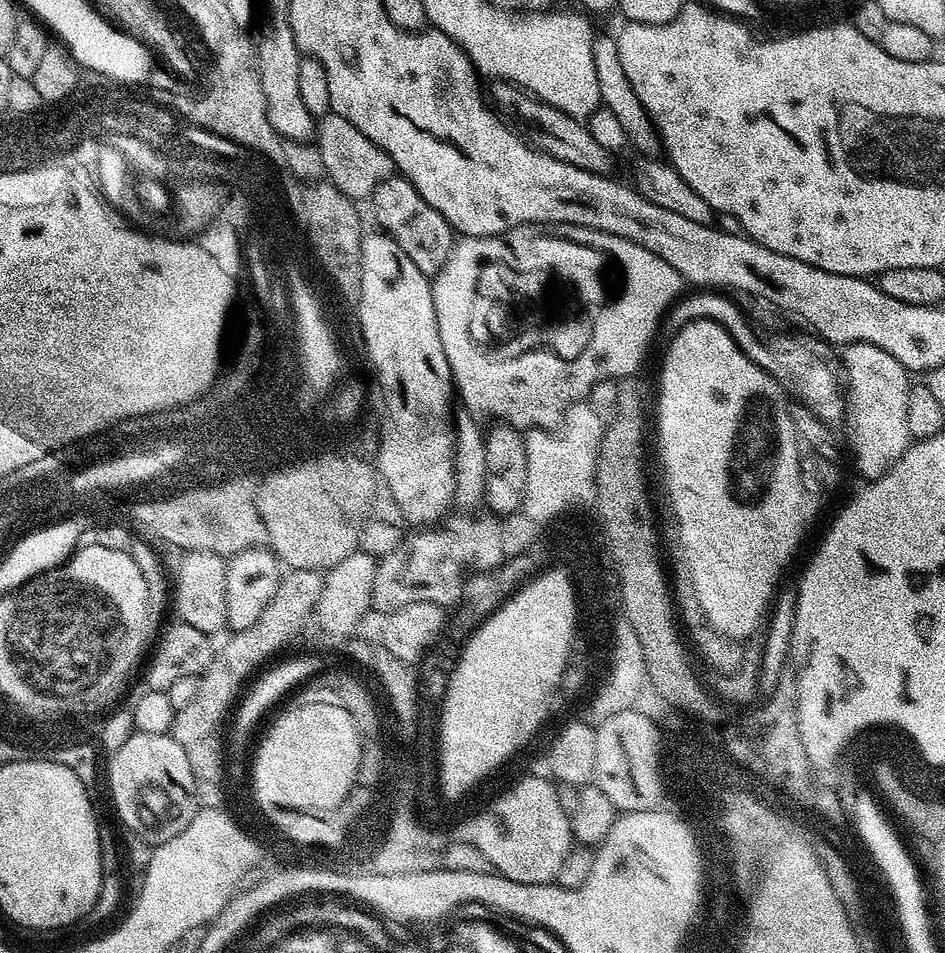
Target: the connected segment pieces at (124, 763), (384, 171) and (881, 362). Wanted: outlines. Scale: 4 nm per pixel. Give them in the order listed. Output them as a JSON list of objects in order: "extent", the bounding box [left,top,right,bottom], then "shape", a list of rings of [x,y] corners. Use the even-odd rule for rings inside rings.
[{"extent":[106,731,201,846],"shape":[[[133,731],[132,736],[126,738],[126,742],[122,742],[122,746],[118,746],[118,750],[111,753],[107,758],[109,760],[108,764],[106,760],[106,784],[108,780],[108,788],[112,791],[112,804],[116,807],[116,812],[120,815],[121,822],[129,828],[128,832],[131,833],[131,835],[140,837],[151,846],[157,846],[170,842],[175,835],[182,833],[182,830],[185,830],[186,826],[189,826],[191,819],[194,818],[196,812],[201,808],[199,796],[196,793],[197,780],[194,776],[194,771],[190,768],[186,748],[178,743],[171,734],[166,732],[162,734],[146,734],[145,732]]]},{"extent":[315,114,394,202],"shape":[[[329,114],[319,117],[315,125],[315,148],[320,152],[327,179],[353,202],[375,197],[377,188],[394,175],[392,159],[383,152],[358,126],[350,126],[346,118]]]},{"extent":[843,342,910,482],"shape":[[[858,342],[843,345],[844,372],[846,377],[846,414],[843,431],[848,434],[848,448],[856,468],[871,482],[902,458],[910,437],[906,426],[906,398],[910,387],[910,373],[886,350],[873,344]]]}]

